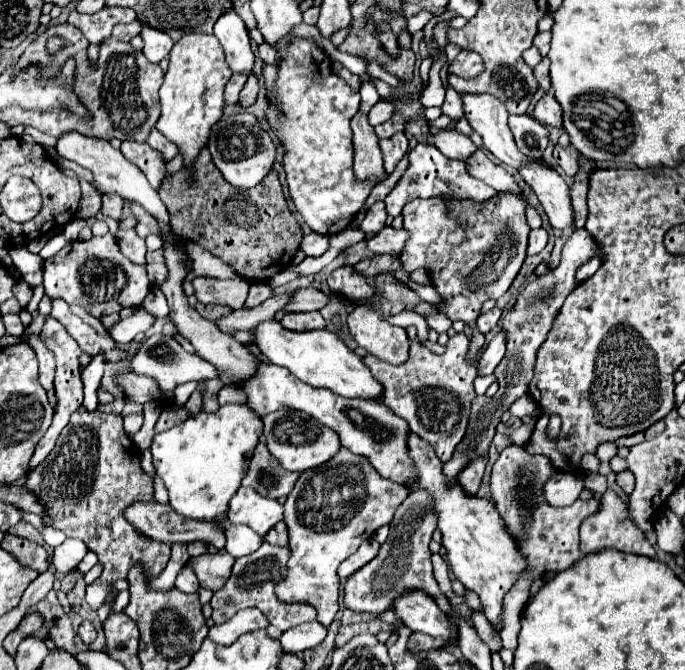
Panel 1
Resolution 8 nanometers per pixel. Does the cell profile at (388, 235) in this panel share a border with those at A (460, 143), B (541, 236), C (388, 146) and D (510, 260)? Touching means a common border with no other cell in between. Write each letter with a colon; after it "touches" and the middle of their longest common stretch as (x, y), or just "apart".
A: apart
B: apart
C: apart
D: touches (406, 242)

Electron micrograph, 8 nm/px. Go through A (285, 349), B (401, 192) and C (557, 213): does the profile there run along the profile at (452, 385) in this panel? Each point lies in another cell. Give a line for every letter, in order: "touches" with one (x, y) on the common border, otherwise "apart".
A: touches (373, 375)
B: apart
C: apart

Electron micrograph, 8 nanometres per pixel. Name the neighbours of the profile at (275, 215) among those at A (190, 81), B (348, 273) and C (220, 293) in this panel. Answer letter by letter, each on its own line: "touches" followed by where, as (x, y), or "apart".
A: touches (195, 157)
B: apart
C: touches (244, 279)

